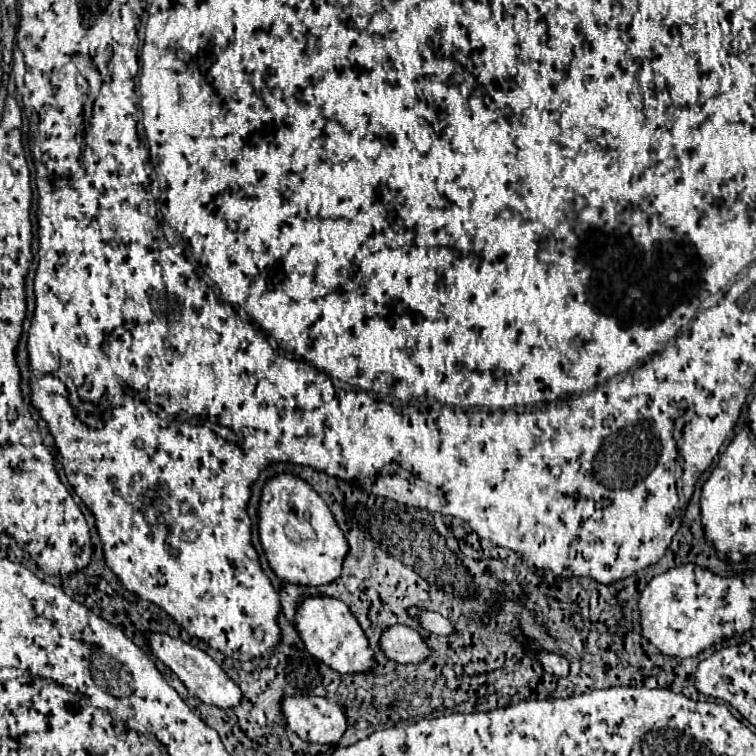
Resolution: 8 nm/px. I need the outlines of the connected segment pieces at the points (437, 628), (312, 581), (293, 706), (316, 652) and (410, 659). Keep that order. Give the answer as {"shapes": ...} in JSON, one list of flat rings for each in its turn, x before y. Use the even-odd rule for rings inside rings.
{"shapes":[[[411,608,411,610,409,610,409,614,411,614,413,618,417,618,417,620,419,620,419,624,421,624,423,628,427,628,429,632,433,632,433,634,451,636,451,634,455,632,453,624,451,624,447,618,443,618,439,612,429,612,429,610]],[[281,474,265,484,259,504,259,536,269,566,277,574,277,578,297,586,325,586,335,582,341,576,343,560,349,552,347,538,343,536,343,530,335,524,335,518,323,498,305,480,291,474]],[[287,696,283,702,287,726,311,744,337,744,347,730,345,712,319,696]],[[307,598,301,602,301,606,295,612,295,626,299,630,301,640,305,642,305,648,311,656,325,662,329,668,333,668,339,674,351,674,351,672,373,672,377,668,375,652,369,646,369,640,359,626,357,618,351,614,351,610,335,598]],[[391,626,381,634,381,648,389,660,399,664,421,664,431,656,423,636,409,626]]]}

